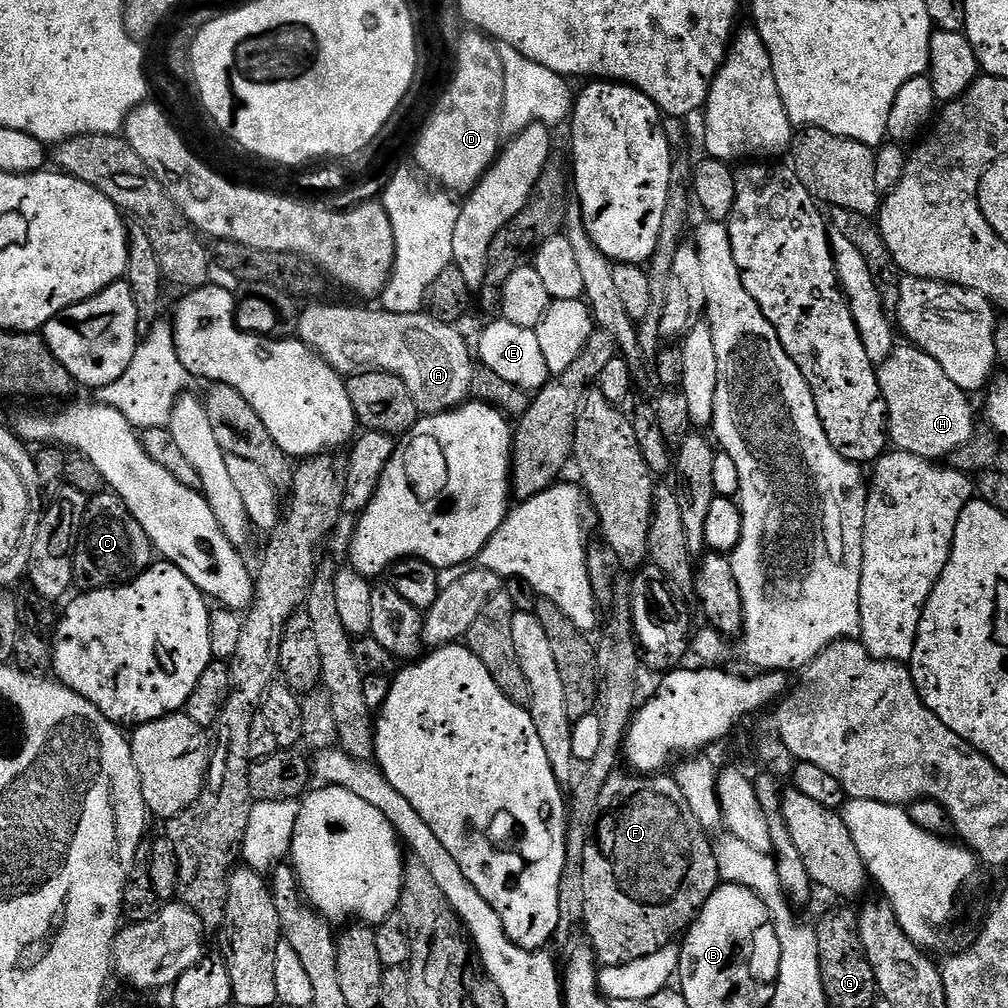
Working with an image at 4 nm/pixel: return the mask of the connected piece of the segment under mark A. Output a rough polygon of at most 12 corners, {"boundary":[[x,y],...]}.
{"boundary":[[309,303],[295,335],[345,377],[421,414],[469,399],[474,352],[424,310]]}

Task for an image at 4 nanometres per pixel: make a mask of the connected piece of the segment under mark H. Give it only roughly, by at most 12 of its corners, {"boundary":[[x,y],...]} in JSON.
{"boundary":[[908,342],[876,377],[899,451],[940,462],[974,435],[969,393]]}

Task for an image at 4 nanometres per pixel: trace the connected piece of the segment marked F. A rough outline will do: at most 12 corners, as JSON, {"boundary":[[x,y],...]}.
{"boundary":[[613,774],[582,854],[603,967],[691,928],[722,881],[668,774]]}

